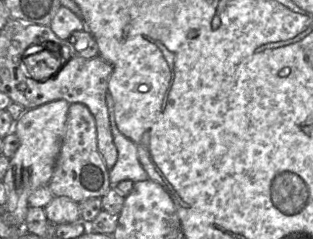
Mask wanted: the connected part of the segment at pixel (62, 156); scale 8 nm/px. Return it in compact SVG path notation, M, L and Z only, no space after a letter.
M83 104L69 106L60 153L48 186L55 197L68 197L77 203L89 198L101 198L111 188L109 169L97 147L95 118Z

